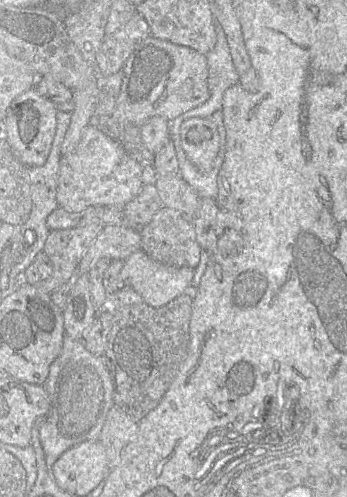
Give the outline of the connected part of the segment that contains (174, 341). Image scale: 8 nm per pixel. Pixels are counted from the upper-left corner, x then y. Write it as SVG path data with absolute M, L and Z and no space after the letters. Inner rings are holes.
M182 294L159 308L152 307L142 301L114 312L112 328L107 337L104 353L113 367L114 407L121 409L136 422L141 421L159 405L188 354L192 304L193 298Z

